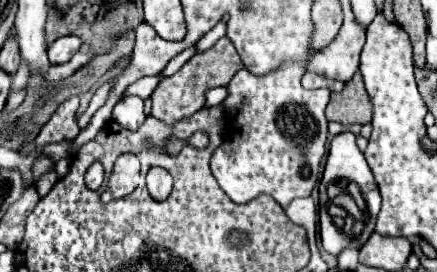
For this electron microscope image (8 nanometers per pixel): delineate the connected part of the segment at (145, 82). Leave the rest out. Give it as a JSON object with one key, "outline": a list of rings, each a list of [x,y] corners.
{"outline":[[[149,76],[149,78],[141,78],[141,80],[137,80],[135,84],[131,84],[129,88],[127,88],[127,92],[125,92],[125,96],[129,96],[129,94],[137,94],[137,96],[141,96],[143,100],[147,100],[151,94],[153,94],[153,90],[159,86],[159,82],[163,80],[163,76]]]}

